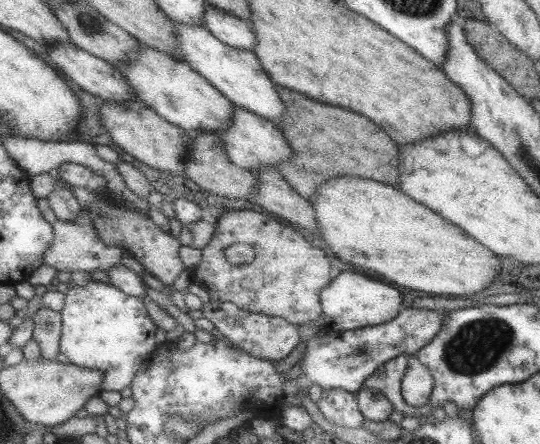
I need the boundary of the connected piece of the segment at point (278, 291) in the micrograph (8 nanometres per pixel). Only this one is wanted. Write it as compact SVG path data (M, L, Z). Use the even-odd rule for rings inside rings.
M255 210L226 211L216 221L212 240L201 248L202 258L196 268L192 269L192 280L203 287L213 300L233 302L250 312L279 316L295 325L304 324L308 320L322 319L319 294L332 280L332 268L326 254L320 248L314 248L302 236L304 235L293 226L268 214ZM244 244L250 244L254 250L246 250Z

